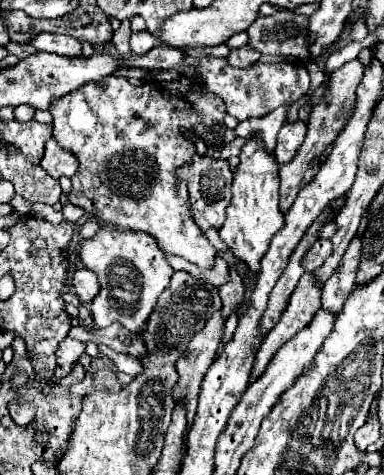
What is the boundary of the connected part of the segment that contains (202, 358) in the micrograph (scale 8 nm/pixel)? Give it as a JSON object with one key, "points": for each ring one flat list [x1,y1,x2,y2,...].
{"points":[[215,312,205,328,191,340,187,354,183,354,183,358,179,358,175,364,175,370,179,370,179,382,175,384,175,390,171,390,171,396,175,398,175,406,179,404,179,398,187,398,187,430,191,428,191,418,195,418,201,380,213,362,223,328,223,318,219,312]]}

